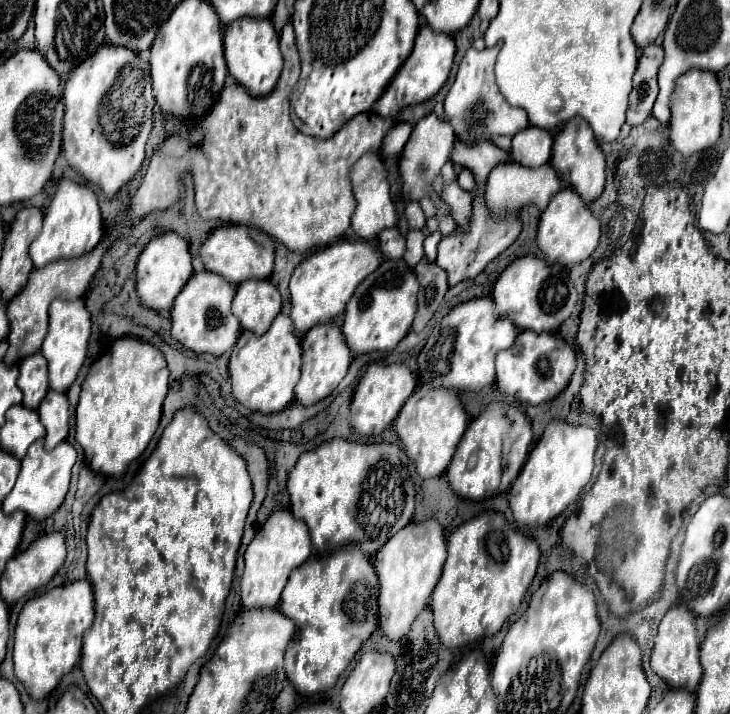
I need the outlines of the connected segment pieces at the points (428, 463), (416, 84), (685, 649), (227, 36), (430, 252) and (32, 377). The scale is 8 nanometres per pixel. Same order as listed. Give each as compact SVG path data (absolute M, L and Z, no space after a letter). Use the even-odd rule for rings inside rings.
M420 385L410 395L410 399L404 403L400 415L394 421L394 429L400 441L404 443L408 457L416 463L416 471L424 479L438 477L446 471L466 425L468 425L468 415L460 403L458 391L424 387L424 385Z
M424 25L418 35L416 35L416 43L412 49L412 55L402 63L400 71L394 75L392 83L386 87L386 91L382 93L382 97L374 103L372 111L380 117L390 117L396 119L396 115L410 107L410 105L418 105L424 103L426 99L434 97L440 87L446 83L450 69L452 69L452 61L454 61L454 41L450 35L446 33L434 33L428 25Z
M672 605L670 611L664 615L664 619L658 625L658 633L656 633L656 641L654 641L654 649L652 649L652 657L650 657L650 665L652 665L654 673L658 677L662 677L664 681L668 681L670 687L686 689L686 691L694 693L698 689L698 683L702 677L698 649L700 649L700 641L698 641L696 627L694 627L694 613L690 609L686 609L684 605Z
M238 19L226 27L224 33L224 59L230 75L242 85L252 97L268 95L282 71L282 55L278 49L278 33L270 19Z
M440 231L430 233L430 235L426 237L426 241L424 241L424 253L426 253L426 259L428 259L428 261L434 261L434 259L436 259L436 247L438 247L440 239L442 239Z
M38 351L34 355L28 355L20 361L20 377L18 377L18 387L24 393L24 407L30 409L38 409L40 401L44 399L44 395L48 393L48 363L44 359L44 355Z

